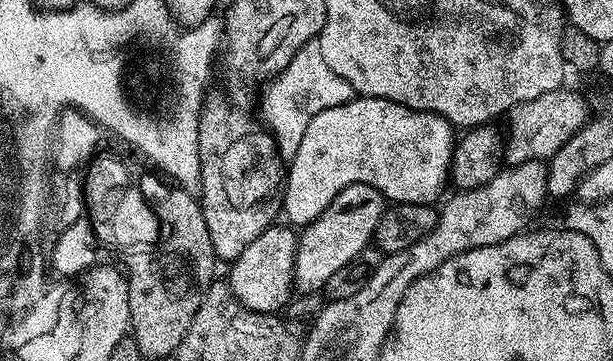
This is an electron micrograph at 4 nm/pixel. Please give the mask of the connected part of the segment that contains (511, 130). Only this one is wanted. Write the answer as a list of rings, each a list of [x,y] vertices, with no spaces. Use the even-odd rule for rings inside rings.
[[[561,89],[542,93],[542,97],[534,97],[534,101],[522,101],[517,107],[512,108],[510,118],[507,120],[507,122],[509,121],[508,135],[506,131],[506,138],[502,143],[502,155],[509,164],[515,165],[535,159],[541,161],[551,159],[552,155],[558,153],[558,149],[562,149],[562,145],[566,145],[566,141],[570,141],[570,137],[574,137],[574,133],[578,133],[578,129],[582,129],[588,122],[590,111],[588,112],[587,101],[578,92],[568,90]]]

